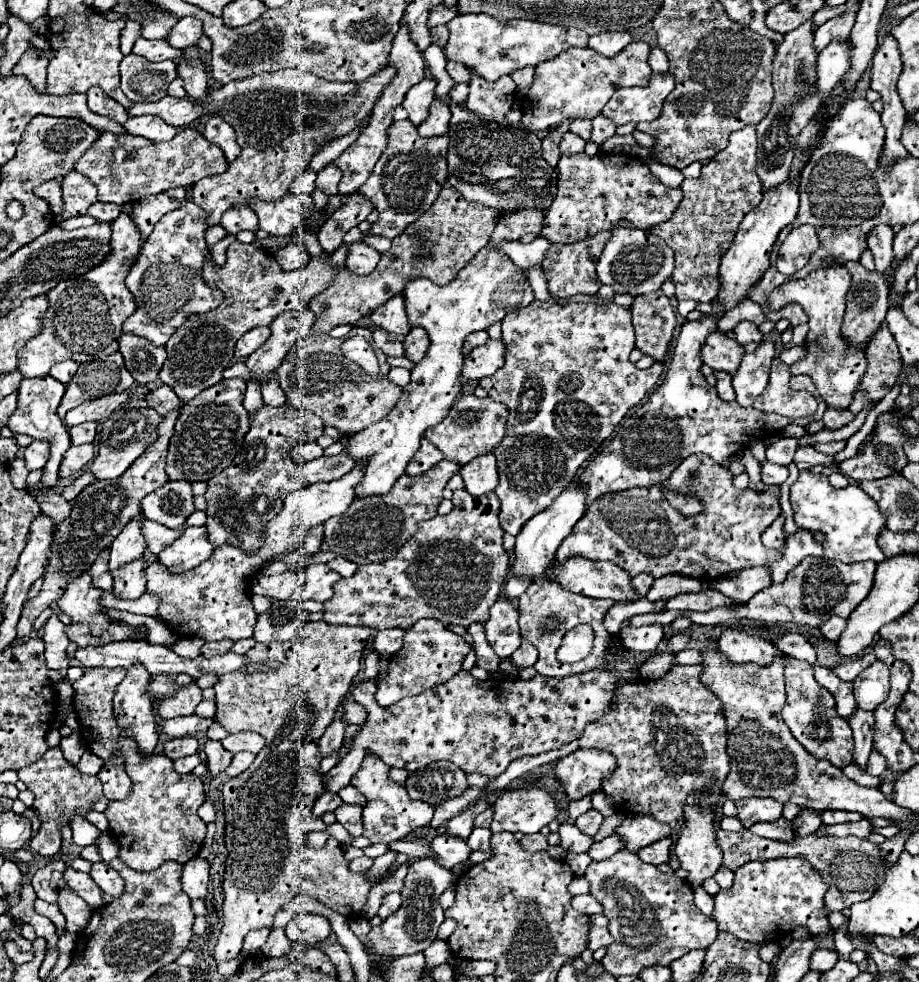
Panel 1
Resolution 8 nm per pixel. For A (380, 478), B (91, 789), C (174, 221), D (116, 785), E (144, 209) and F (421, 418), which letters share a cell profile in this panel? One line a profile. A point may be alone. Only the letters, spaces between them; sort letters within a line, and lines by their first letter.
A F
B
C
D
E

